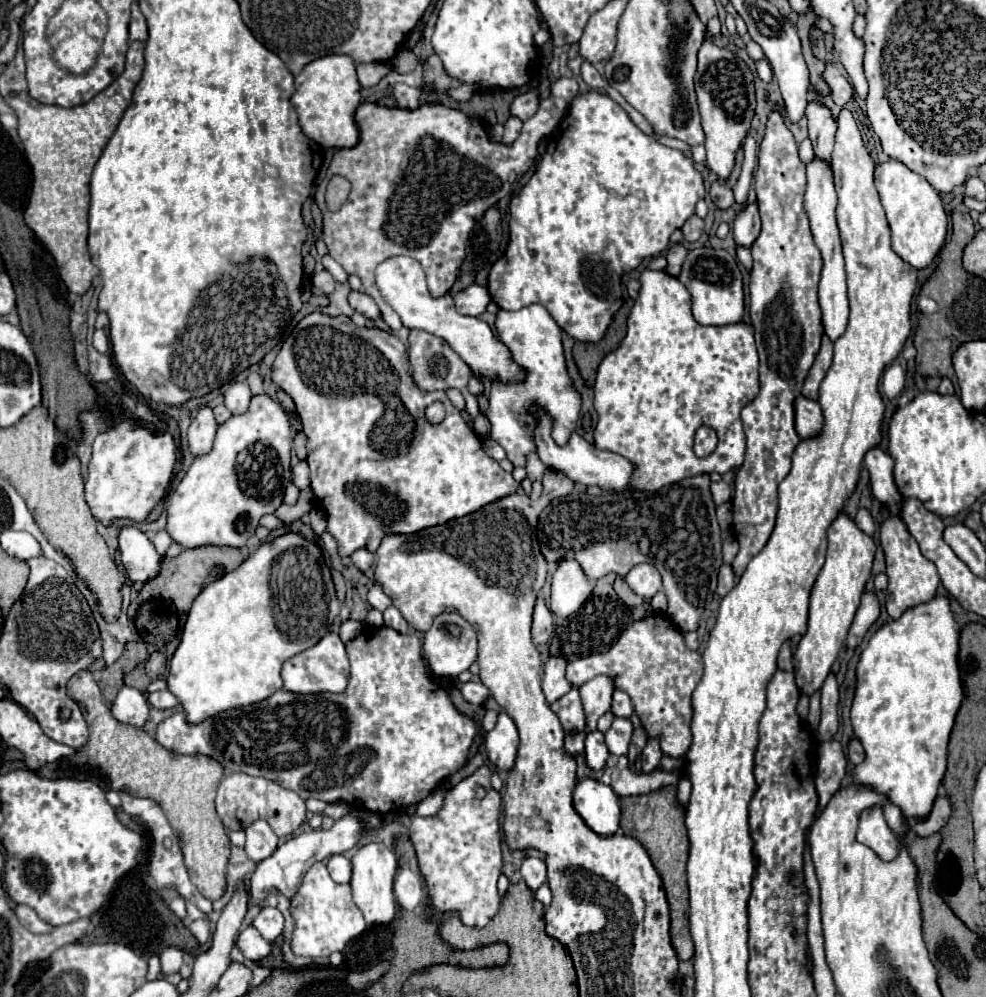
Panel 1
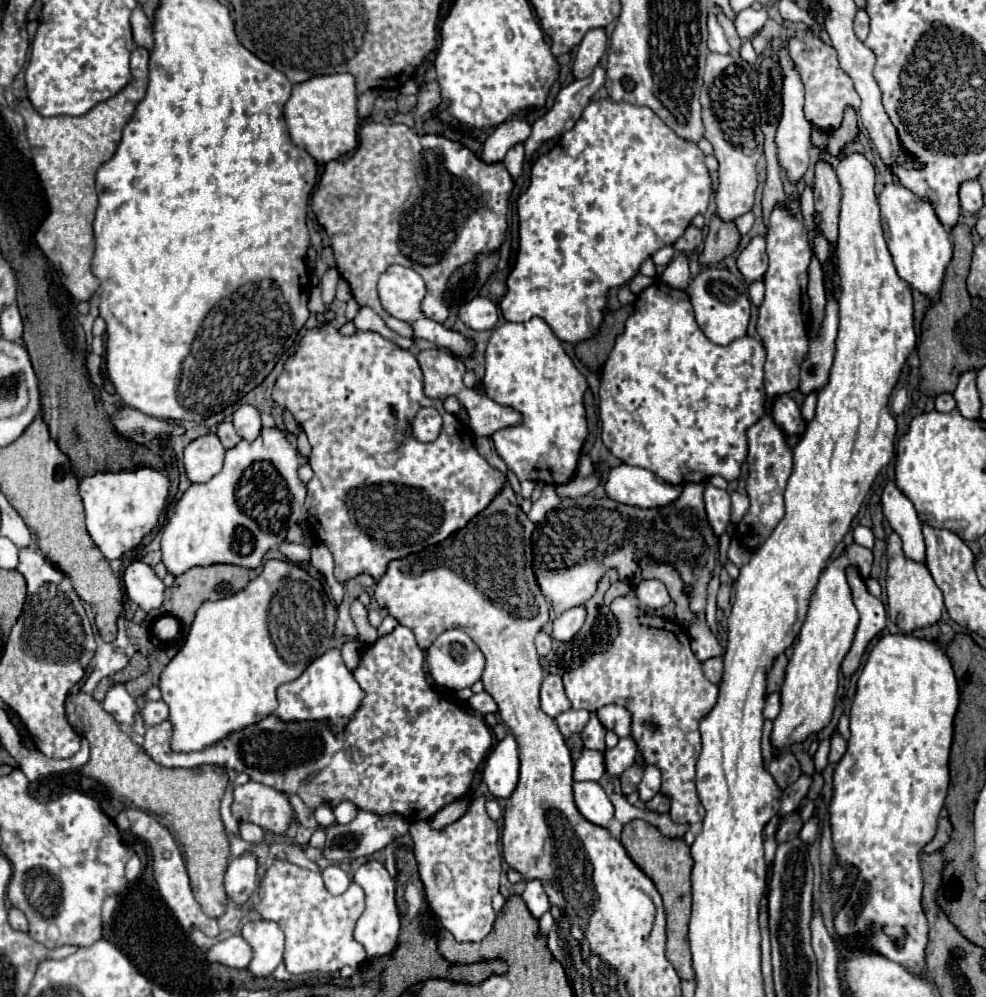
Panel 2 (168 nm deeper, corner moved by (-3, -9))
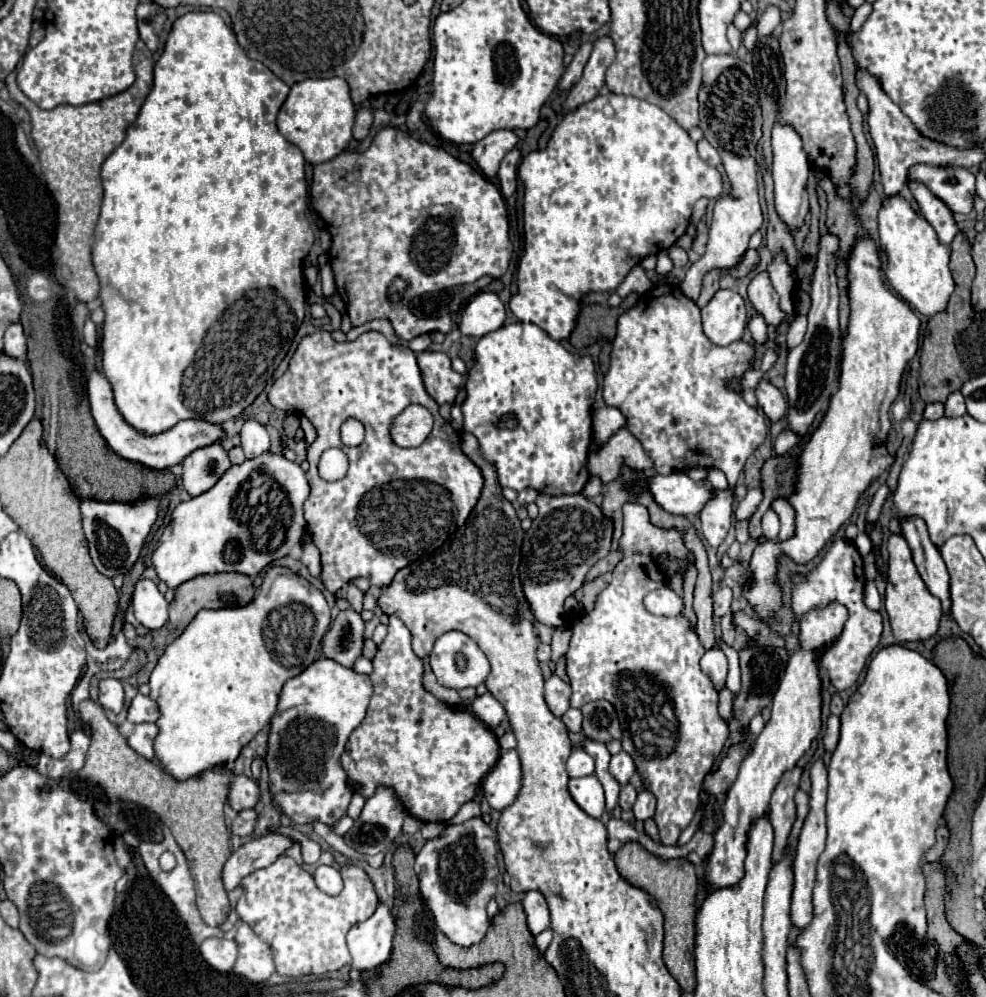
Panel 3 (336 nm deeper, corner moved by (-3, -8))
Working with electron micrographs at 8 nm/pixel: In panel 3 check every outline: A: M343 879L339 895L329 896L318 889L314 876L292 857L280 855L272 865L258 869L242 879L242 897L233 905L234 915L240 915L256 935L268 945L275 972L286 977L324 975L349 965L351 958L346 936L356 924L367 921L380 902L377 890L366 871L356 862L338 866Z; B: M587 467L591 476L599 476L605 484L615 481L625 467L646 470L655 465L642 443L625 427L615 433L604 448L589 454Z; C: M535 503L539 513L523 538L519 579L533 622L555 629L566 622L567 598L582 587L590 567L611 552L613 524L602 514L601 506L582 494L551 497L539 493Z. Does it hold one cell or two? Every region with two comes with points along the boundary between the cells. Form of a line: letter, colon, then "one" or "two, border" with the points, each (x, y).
A: one
B: one
C: one

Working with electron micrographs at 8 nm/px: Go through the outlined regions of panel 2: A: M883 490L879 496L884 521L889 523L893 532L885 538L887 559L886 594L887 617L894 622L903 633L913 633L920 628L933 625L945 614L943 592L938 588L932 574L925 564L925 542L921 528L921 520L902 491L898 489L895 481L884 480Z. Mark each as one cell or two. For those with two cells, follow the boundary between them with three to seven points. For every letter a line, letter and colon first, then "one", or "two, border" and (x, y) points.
A: two, border (893, 532), (901, 540), (902, 551), (908, 557), (924, 563)

